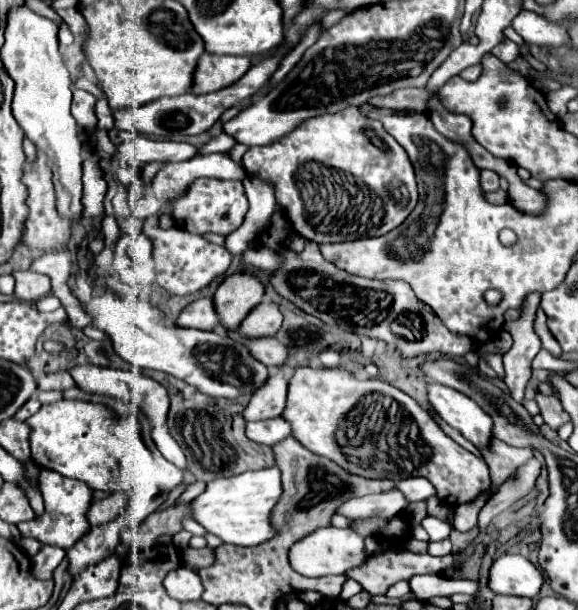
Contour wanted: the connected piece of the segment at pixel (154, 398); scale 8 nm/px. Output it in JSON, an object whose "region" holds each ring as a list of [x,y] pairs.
{"region":[[[83,365],[83,367],[73,367],[71,377],[75,379],[75,385],[85,391],[85,393],[97,393],[105,397],[113,397],[125,403],[131,403],[139,411],[143,411],[149,419],[151,427],[163,425],[167,421],[167,411],[169,411],[169,395],[163,385],[159,385],[155,379],[145,377],[139,369],[109,369],[109,367],[95,367],[95,365]]]}

